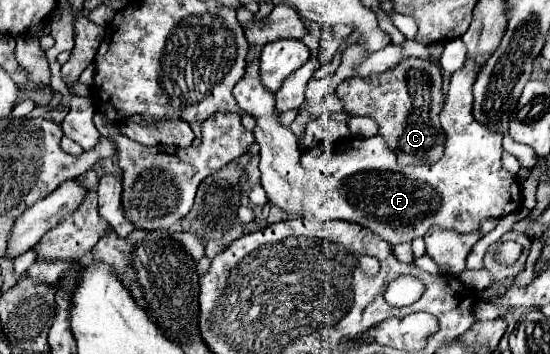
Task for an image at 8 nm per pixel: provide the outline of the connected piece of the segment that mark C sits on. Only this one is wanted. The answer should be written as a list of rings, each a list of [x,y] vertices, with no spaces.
[[[407,58],[393,70],[385,70],[379,76],[347,78],[335,92],[349,116],[367,116],[377,122],[379,136],[395,152],[397,162],[407,166],[435,162],[443,154],[443,128],[439,124],[439,112],[445,104],[445,96],[441,82],[441,68],[435,62]]]

